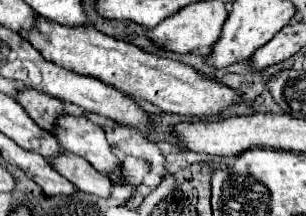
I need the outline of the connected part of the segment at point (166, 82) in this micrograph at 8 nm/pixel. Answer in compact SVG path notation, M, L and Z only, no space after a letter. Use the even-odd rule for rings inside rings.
M37 16L35 26L31 30L21 30L21 36L29 40L33 48L37 48L45 56L45 60L55 62L73 72L89 74L129 96L139 96L151 102L153 106L157 106L161 112L211 118L211 116L219 116L223 108L241 100L239 94L233 92L233 88L219 84L211 78L203 78L191 66L173 62L169 58L157 58L153 54L147 54L133 44L127 44L123 40L111 38L95 30L93 26L71 28L55 20Z

